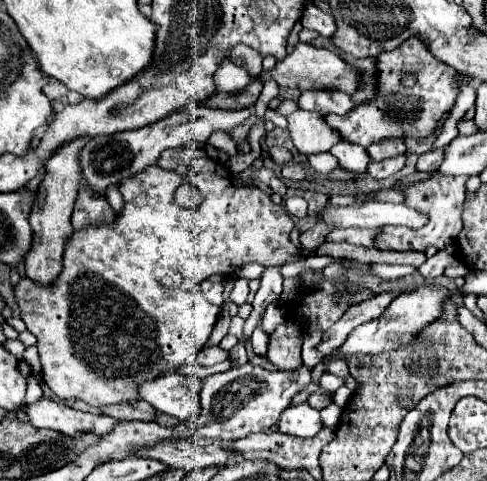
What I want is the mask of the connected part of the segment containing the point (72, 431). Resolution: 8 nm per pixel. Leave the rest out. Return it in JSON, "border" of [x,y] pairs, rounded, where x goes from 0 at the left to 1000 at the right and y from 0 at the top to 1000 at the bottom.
{"border":[[[94,825],[70,842],[57,842],[57,875],[78,892],[111,892],[140,909],[177,896],[193,904],[214,904],[218,896],[226,896],[226,888],[234,888],[234,879],[242,879],[238,871],[226,871],[218,863],[156,854],[148,846],[123,842]]]}

